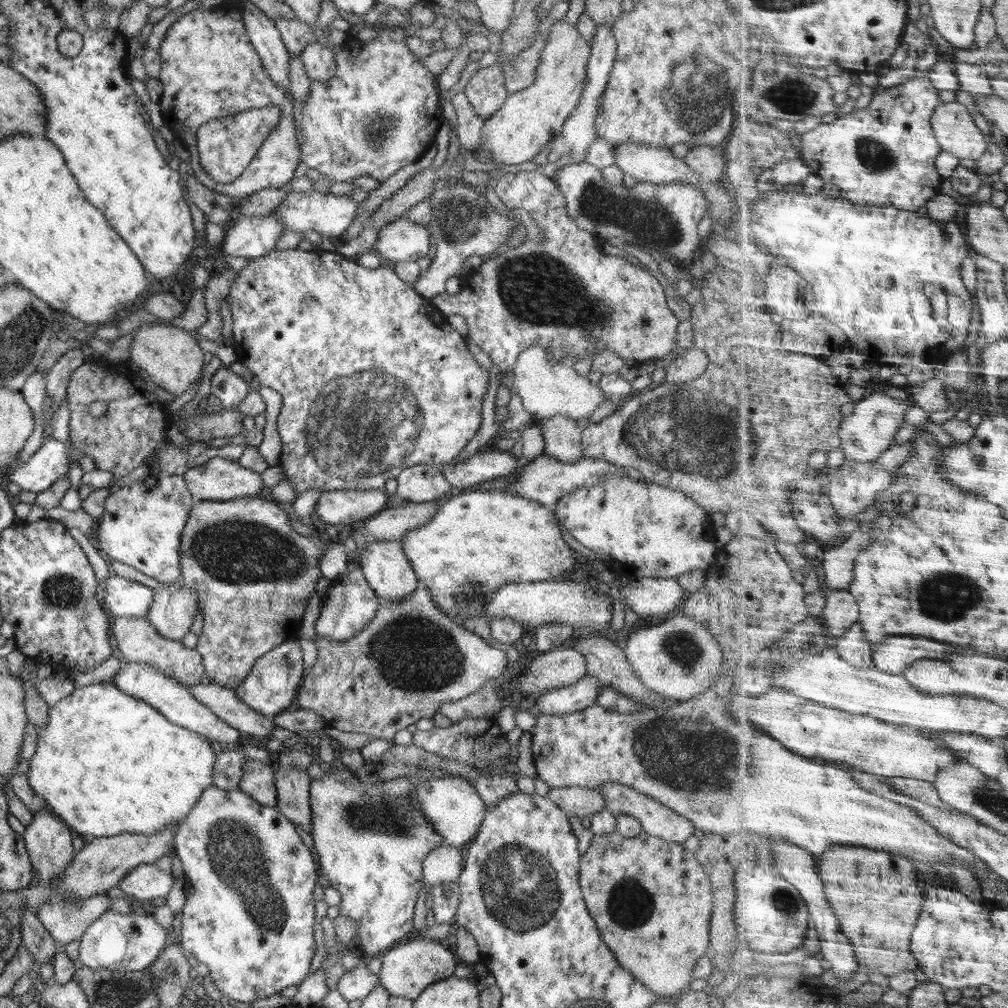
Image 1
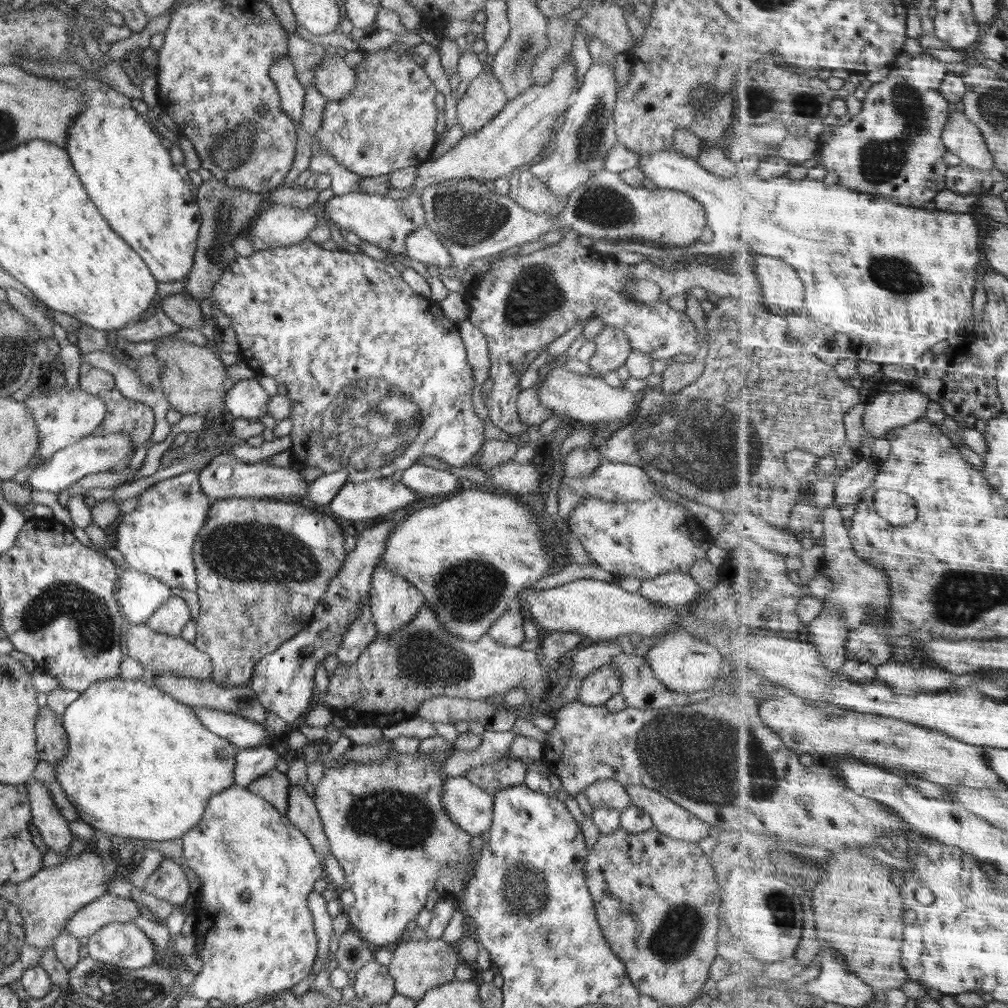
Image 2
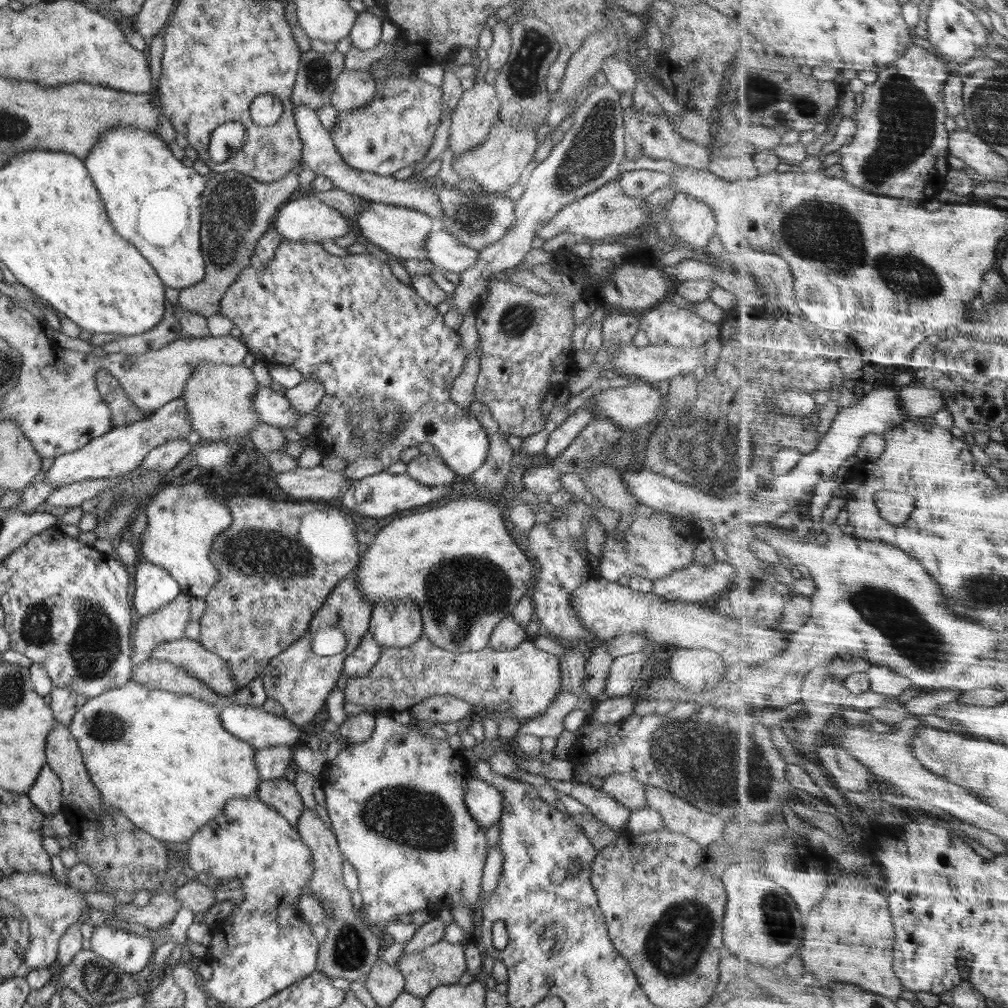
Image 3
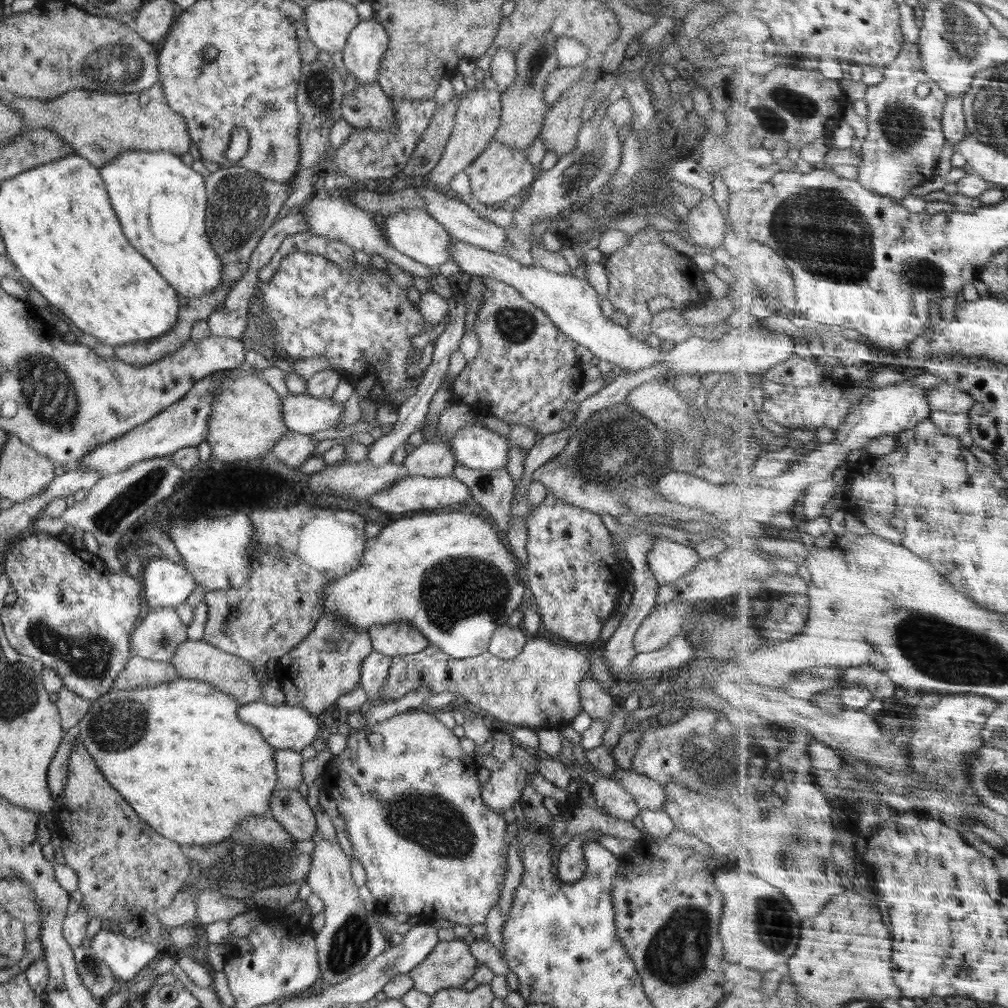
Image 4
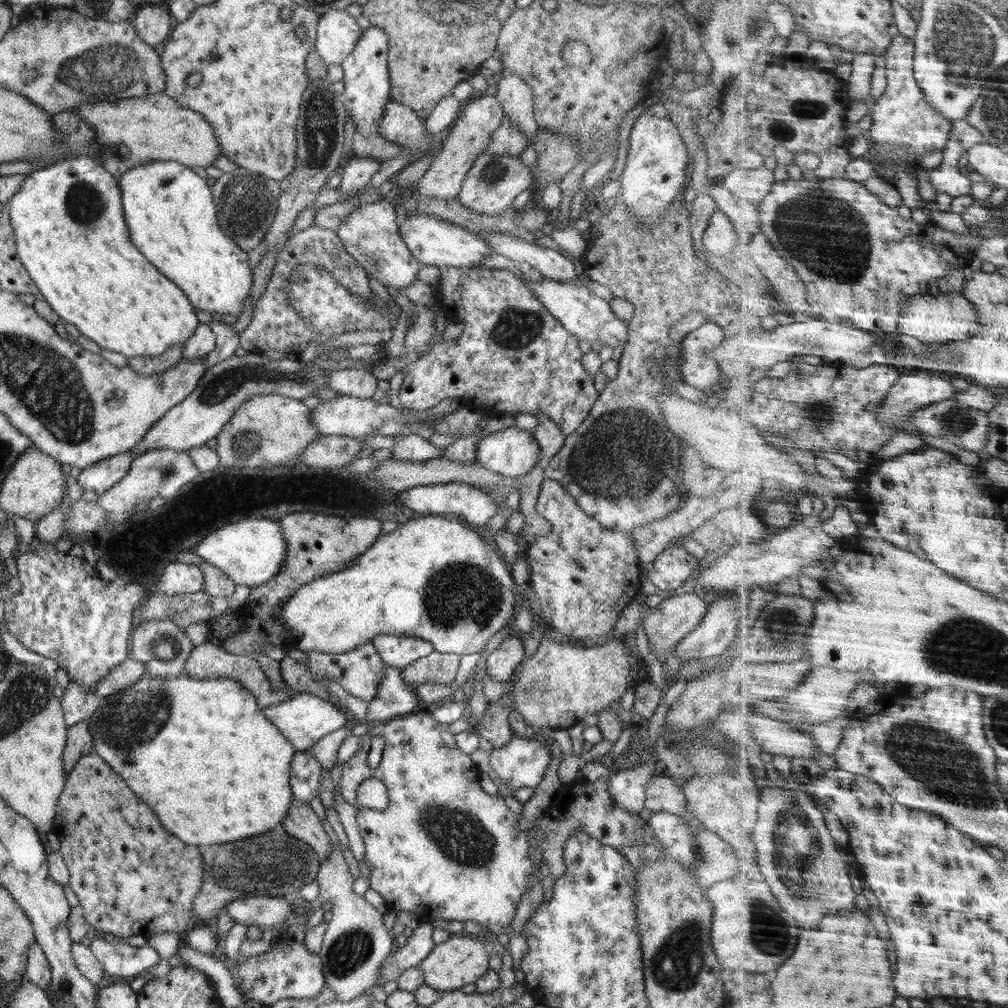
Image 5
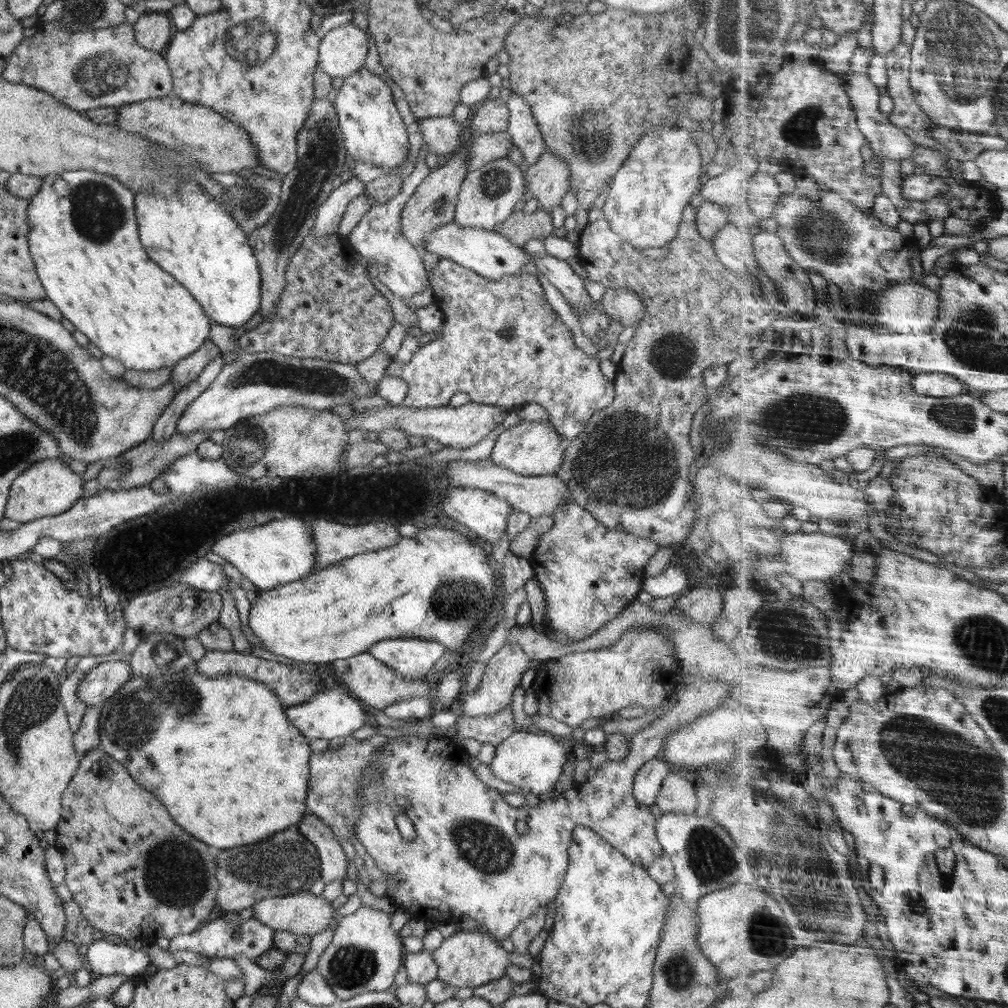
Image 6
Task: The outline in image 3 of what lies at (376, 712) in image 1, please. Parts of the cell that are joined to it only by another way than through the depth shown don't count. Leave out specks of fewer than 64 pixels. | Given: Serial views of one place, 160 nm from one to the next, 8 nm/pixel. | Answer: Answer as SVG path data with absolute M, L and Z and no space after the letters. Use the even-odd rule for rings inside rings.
M422 635L421 638L418 639L414 644L411 644L410 646L404 648L382 646L380 647L380 658L378 659L378 662L372 667L372 670L366 676L358 678L349 677L349 679L347 680L346 686L343 688L345 702L359 704L364 708L375 708L377 712L380 712L382 714L393 714L395 712L406 710L406 708L414 706L414 704L420 702L421 700L438 695L450 695L465 700L466 702L468 702L468 704L474 706L475 709L485 707L494 710L494 708L501 702L508 702L508 704L510 704L510 708L508 708L505 713L510 713L513 718L516 718L516 720L520 722L520 724L522 724L525 723L527 720L530 720L531 718L536 718L537 716L543 715L544 712L547 711L548 706L552 704L552 701L554 700L558 690L561 690L561 672L559 656L552 655L548 652L538 649L534 645L534 641L532 640L532 638L530 638L530 642L528 642L528 640L525 640L524 642L521 642L516 648L513 648L511 651L504 652L494 650L490 646L486 646L482 650L474 652L450 652L449 650L444 650L443 648L436 646L428 637L424 635Z

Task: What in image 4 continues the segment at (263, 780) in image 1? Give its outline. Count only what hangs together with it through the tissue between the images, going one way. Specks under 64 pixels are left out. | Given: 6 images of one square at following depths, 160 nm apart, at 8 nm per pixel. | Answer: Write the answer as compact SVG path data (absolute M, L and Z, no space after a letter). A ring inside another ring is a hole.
M274 788L270 800L271 818L282 825L295 842L314 840L318 835L316 816L297 790Z

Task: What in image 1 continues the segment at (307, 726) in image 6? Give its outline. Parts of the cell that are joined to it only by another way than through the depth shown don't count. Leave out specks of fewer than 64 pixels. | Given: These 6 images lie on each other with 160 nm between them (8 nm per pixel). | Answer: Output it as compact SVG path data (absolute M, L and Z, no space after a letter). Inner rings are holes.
M122 662L118 674L112 679L113 683L122 692L143 700L146 704L161 712L166 720L197 732L212 742L219 741L238 744L240 738L239 730L220 720L207 706L196 700L187 687L175 678L161 673L156 667L140 663Z

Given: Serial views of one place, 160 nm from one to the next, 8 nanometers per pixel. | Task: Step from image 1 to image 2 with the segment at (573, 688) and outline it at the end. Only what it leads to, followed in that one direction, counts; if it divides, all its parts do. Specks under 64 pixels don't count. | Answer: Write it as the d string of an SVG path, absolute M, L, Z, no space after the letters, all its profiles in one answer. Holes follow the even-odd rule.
M605 664L581 680L577 700L586 705L604 705L607 700L619 693L620 689L619 670Z

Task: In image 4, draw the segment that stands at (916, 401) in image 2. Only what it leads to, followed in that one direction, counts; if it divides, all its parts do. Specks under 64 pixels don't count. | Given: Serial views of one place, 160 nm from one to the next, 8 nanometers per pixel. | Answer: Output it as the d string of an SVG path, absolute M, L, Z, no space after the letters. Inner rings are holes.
M948 383L930 390L928 400L933 411L938 410L956 414L968 413L976 404L976 399L968 391Z

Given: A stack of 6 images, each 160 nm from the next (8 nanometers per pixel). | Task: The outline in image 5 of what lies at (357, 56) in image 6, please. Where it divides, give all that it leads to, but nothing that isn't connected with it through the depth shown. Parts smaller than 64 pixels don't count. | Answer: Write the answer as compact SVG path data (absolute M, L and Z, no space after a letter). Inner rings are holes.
M332 9L319 15L314 47L327 64L340 64L355 47L363 29L345 10Z

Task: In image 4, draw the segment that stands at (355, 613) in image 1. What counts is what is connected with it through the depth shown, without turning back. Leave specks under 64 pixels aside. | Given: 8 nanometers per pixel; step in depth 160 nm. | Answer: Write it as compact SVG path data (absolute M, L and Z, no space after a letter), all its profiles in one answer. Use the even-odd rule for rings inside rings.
M373 650L361 664L359 687L369 696L370 705L388 700L385 696L381 696L381 690L388 678L390 663L389 656Z

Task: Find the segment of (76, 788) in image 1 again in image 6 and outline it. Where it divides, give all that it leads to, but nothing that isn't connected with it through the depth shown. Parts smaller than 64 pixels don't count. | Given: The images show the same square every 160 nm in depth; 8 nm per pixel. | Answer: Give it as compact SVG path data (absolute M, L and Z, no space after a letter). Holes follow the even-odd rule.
M189 670L180 671L177 673L176 678L168 678L168 680L160 680L158 684L156 684L156 680L149 680L149 678L141 677L138 675L132 675L131 679L120 688L120 690L116 691L116 694L113 694L110 698L107 698L102 706L100 706L100 746L106 754L112 756L113 759L116 759L120 764L124 765L124 768L127 768L130 777L134 778L137 784L140 784L148 793L151 793L155 796L155 798L160 801L162 800L162 805L166 808L166 811L170 813L170 817L173 820L176 820L176 824L180 824L180 828L184 828L186 832L190 832L192 836L196 836L198 840L202 842L206 842L208 846L216 846L216 850L218 848L222 848L222 850L228 850L230 848L238 848L240 846L256 844L256 842L264 840L264 838L272 837L272 834L276 834L276 832L283 831L288 827L298 826L304 818L304 814L308 812L308 808L306 805L306 800L308 798L308 786L310 784L310 769L309 769L309 760L310 755L312 754L310 750L310 745L308 744L310 739L306 738L292 723L287 719L285 715L285 706L280 702L280 699L276 696L275 692L272 692L270 688L268 688L265 684L260 682L256 682L253 680L248 680L242 676L236 675L227 675L226 678L221 677L206 677L201 674L196 674Z

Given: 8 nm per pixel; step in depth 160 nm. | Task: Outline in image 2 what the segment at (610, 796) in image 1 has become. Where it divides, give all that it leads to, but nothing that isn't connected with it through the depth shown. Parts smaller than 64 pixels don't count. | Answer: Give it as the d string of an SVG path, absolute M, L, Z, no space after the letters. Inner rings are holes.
M624 785L632 805L644 810L652 819L653 828L665 836L690 843L711 836L715 829L694 817L667 796L643 785Z

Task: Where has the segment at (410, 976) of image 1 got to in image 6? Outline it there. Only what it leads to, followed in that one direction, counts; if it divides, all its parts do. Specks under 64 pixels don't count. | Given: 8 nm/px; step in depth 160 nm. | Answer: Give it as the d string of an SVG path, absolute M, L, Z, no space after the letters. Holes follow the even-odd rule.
M458 929L453 935L445 938L436 950L430 952L438 965L437 979L454 987L474 988L505 976L505 970L512 965L502 945L488 932Z

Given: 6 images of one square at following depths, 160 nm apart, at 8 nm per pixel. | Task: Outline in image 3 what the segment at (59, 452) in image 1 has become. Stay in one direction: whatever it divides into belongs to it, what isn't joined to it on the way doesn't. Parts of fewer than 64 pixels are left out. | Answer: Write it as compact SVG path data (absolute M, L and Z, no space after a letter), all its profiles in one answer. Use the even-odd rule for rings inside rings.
M178 398L161 406L158 410L148 415L144 420L133 422L130 425L114 427L103 436L90 440L86 446L57 456L45 474L45 480L55 486L66 486L76 481L88 479L110 478L135 471L143 462L144 457L164 442L170 440L185 440L192 429L192 423L187 414L185 400Z

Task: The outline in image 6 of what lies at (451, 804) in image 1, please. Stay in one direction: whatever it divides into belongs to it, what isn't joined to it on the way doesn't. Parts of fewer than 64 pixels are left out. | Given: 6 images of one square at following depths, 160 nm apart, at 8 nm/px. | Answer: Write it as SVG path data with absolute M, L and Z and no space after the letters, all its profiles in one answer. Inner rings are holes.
M518 729L495 746L495 755L489 767L500 781L520 788L524 795L538 796L554 790L556 782L564 774L563 766L573 759L569 752L570 749L543 732Z

